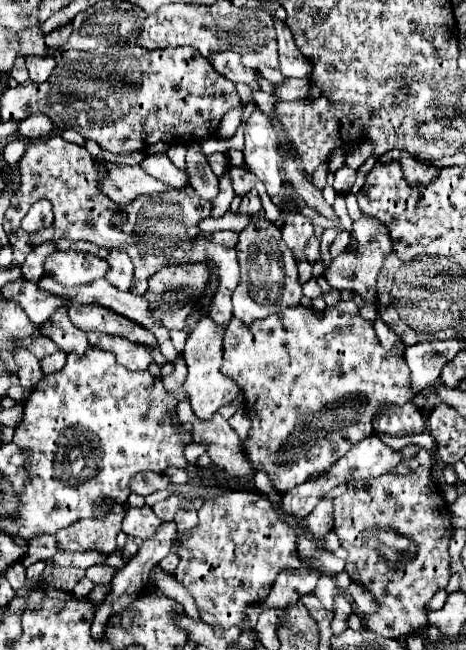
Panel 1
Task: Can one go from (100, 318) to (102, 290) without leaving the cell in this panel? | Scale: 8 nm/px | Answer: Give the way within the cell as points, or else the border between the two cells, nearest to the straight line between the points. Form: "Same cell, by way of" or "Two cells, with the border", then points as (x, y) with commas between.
Two cells, with the border (68, 306), (71, 306), (74, 302), (78, 302), (81, 305), (102, 305), (104, 308), (119, 313), (119, 315), (128, 317), (139, 325)

